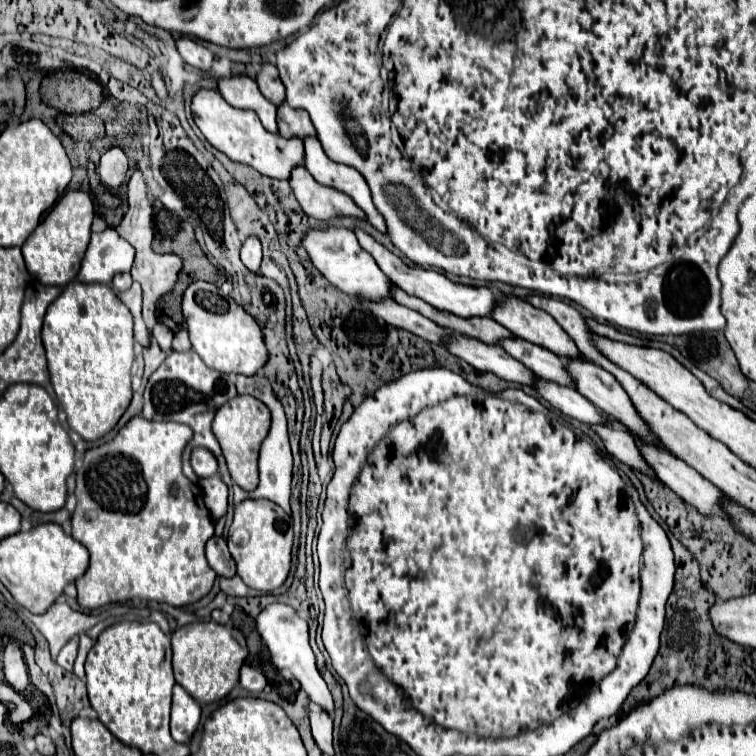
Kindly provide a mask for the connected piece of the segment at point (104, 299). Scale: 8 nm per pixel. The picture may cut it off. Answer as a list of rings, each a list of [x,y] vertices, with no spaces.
[[[75,280],[69,282],[61,292],[61,296],[47,308],[41,337],[47,352],[51,384],[59,404],[65,410],[69,428],[75,430],[85,440],[99,440],[101,436],[105,436],[109,430],[115,428],[115,424],[127,410],[133,394],[131,364],[135,360],[135,352],[133,352],[133,320],[129,308],[121,304],[111,286],[81,284]]]

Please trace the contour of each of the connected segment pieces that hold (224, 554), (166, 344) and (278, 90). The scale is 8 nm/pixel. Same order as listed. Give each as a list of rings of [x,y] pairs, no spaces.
[[[213,536],[207,540],[207,546],[205,546],[205,554],[207,554],[207,562],[209,566],[219,574],[219,576],[225,576],[225,578],[231,578],[235,576],[235,562],[227,550],[227,544],[225,544],[225,538],[221,536]]]
[[[157,324],[151,332],[151,336],[155,338],[155,342],[161,346],[163,352],[171,352],[171,340],[173,340],[174,334],[163,324]]]
[[[269,62],[263,64],[255,80],[257,80],[263,96],[267,100],[271,100],[275,106],[279,106],[285,100],[285,88],[283,88],[283,82],[279,80],[279,72],[277,72],[275,64],[269,64]]]

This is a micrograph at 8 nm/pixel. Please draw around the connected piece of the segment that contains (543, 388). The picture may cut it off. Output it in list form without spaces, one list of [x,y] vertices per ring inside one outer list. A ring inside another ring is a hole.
[[[537,378],[537,384],[533,384],[533,390],[547,400],[553,408],[561,410],[563,414],[577,418],[585,424],[603,424],[603,414],[587,400],[583,398],[575,388],[561,388],[561,384],[553,384],[551,380]]]

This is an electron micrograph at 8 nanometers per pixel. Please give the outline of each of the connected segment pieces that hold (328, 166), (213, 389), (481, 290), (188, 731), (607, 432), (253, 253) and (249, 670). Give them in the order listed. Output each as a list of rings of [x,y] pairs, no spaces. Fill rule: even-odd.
[[[315,136],[305,138],[303,164],[319,184],[337,188],[337,190],[345,192],[347,196],[351,196],[355,200],[355,204],[365,212],[367,222],[371,222],[379,232],[385,232],[385,220],[379,216],[377,208],[371,202],[371,192],[367,188],[365,178],[355,168],[329,160],[329,156],[325,156],[325,152]]]
[[[171,352],[165,358],[165,362],[151,374],[151,378],[147,382],[143,418],[171,420],[171,422],[181,422],[181,424],[187,424],[189,428],[193,428],[193,440],[189,440],[189,446],[185,446],[185,450],[183,450],[183,474],[191,482],[217,474],[215,456],[221,454],[221,448],[211,432],[211,422],[213,422],[217,408],[221,404],[225,404],[227,400],[231,400],[233,396],[237,396],[235,374],[221,374],[221,372],[207,368],[195,352]],[[197,446],[203,446],[203,448],[197,448]],[[189,454],[191,454],[191,466],[189,466]]]
[[[361,228],[353,230],[359,244],[367,248],[367,252],[375,258],[377,266],[385,272],[385,276],[389,276],[389,280],[393,280],[401,290],[405,290],[411,296],[417,296],[425,302],[429,302],[431,306],[457,314],[461,318],[471,318],[471,316],[489,316],[489,312],[495,306],[495,296],[487,286],[467,286],[467,284],[459,284],[459,282],[451,282],[445,274],[437,272],[437,270],[423,270],[419,266],[407,266],[399,256],[395,256],[393,252],[389,252],[383,244],[379,244],[375,238],[371,238],[367,232],[363,232]]]
[[[175,684],[173,688],[173,706],[171,706],[171,736],[177,742],[187,744],[197,730],[201,718],[199,704],[181,688]]]
[[[601,426],[601,428],[593,428],[591,430],[603,440],[605,448],[609,454],[613,454],[617,460],[621,460],[623,464],[635,468],[635,470],[641,470],[643,474],[649,474],[649,476],[655,476],[655,472],[645,464],[645,460],[641,458],[635,442],[633,442],[633,436],[629,432],[625,432],[623,428],[611,428],[611,426]]]
[[[247,238],[241,248],[241,262],[251,270],[259,272],[261,266],[261,244],[257,238]]]
[[[243,664],[241,668],[241,686],[249,692],[261,692],[267,684],[267,678],[263,676],[263,672],[258,666],[251,666],[250,664]]]

